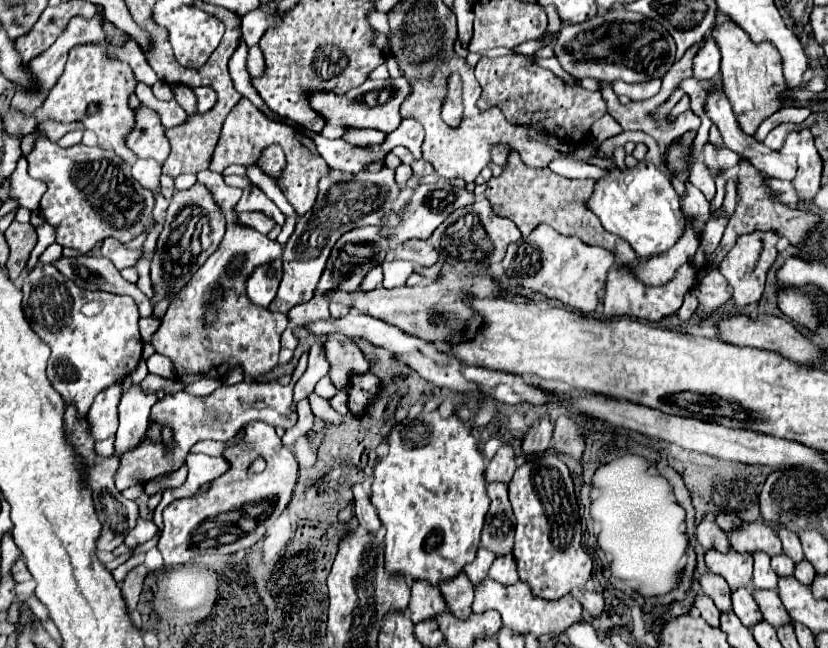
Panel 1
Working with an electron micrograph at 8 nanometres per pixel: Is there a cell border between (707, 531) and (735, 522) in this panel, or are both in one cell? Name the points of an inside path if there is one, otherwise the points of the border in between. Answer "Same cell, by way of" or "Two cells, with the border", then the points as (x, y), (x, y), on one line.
Two cells, with the border (714, 519), (718, 523), (718, 526), (722, 530), (724, 530), (724, 532), (728, 533)

